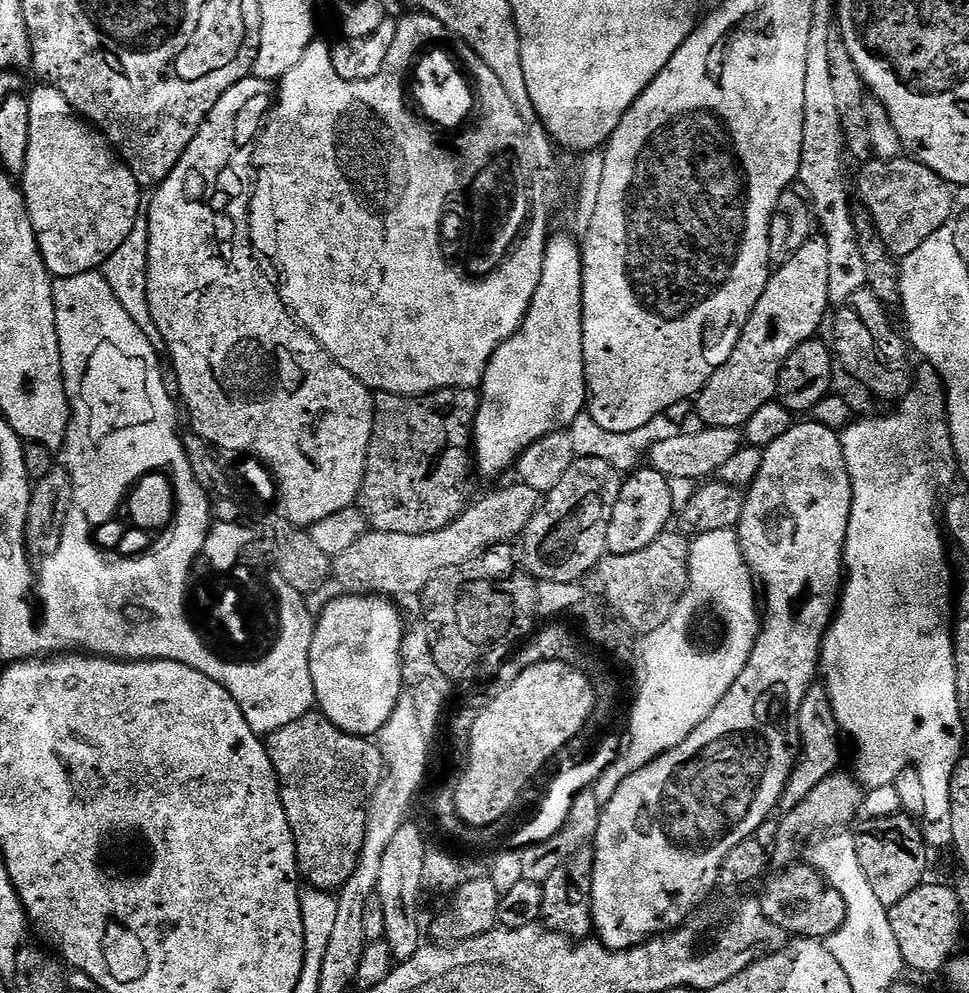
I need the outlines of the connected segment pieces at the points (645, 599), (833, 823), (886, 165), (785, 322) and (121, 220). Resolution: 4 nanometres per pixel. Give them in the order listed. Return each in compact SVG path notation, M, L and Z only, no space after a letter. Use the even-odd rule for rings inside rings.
M666 530L654 538L646 550L621 556L608 554L598 565L599 591L603 599L633 633L647 634L658 630L658 626L674 614L674 606L678 606L682 594L688 589L688 563L692 546L683 531L672 531Z
M837 770L831 776L826 777L792 812L783 817L780 824L780 833L776 836L776 849L773 847L770 852L770 860L773 865L788 866L797 859L796 843L800 836L812 836L815 832L820 832L823 828L828 830L840 830L855 818L861 815L862 805L865 800L865 789L855 775L847 776L843 770ZM796 856L796 857L795 857Z
M873 158L861 163L859 168L856 180L854 176L855 195L856 192L860 195L859 203L868 209L886 250L893 258L914 254L914 250L918 250L918 246L922 246L922 242L926 242L934 230L945 227L953 219L953 185L947 184L937 172L919 160Z
M813 238L790 258L790 262L779 265L769 275L766 290L762 290L762 298L758 298L758 306L750 314L742 334L738 338L738 346L726 358L726 362L714 375L704 383L699 396L695 397L696 416L705 428L739 428L743 429L755 412L766 402L770 402L776 395L778 378L786 358L802 342L813 339L816 332L824 324L824 315L830 312L828 303L828 287L830 286L830 250L826 250L826 242L822 238Z
M51 86L40 87L44 88L36 88L33 92L29 91L27 93L28 105L30 106L30 146L26 150L26 166L24 167L24 175L22 177L22 191L24 193L24 201L28 207L28 213L30 214L30 222L34 222L34 234L38 238L40 253L53 277L77 276L78 274L95 272L103 269L106 258L110 258L110 254L114 254L114 250L118 250L118 246L122 246L122 242L126 242L130 230L134 230L136 219L142 215L142 200L140 204L142 189L140 183L134 178L132 171L128 169L128 165L124 163L116 149L108 143L105 136L96 131L91 124L77 116L74 109L70 106L70 102L66 102L66 98L58 89Z

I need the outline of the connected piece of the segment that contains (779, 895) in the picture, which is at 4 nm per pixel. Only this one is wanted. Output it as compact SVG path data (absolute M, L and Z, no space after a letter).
M807 862L793 863L781 872L784 872L781 876L774 877L772 881L769 879L763 885L764 893L759 893L762 914L766 914L774 926L782 926L789 937L827 941L846 922L846 902L842 894L838 894L824 875Z

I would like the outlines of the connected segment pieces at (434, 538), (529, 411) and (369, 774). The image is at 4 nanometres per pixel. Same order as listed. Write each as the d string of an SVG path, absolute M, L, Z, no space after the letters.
M519 482L508 484L497 492L488 492L481 500L473 499L465 507L458 519L450 522L442 530L427 532L426 534L390 534L370 530L358 542L354 542L345 552L331 557L333 581L341 584L345 593L353 596L417 596L423 593L424 588L442 570L450 566L462 566L473 563L477 558L485 555L497 546L504 546L507 540L523 537L526 526L534 518L540 508L542 493L534 490L534 486L526 486Z
M564 232L558 233L557 236L556 233L549 235L545 246L544 265L541 268L541 281L538 282L538 288L534 290L533 300L530 302L526 318L522 321L517 332L502 346L498 346L498 350L492 355L492 360L488 364L488 369L484 375L484 383L478 389L480 394L480 409L476 415L476 430L474 433L474 464L478 472L481 472L484 476L500 476L507 468L509 471L531 444L555 432L571 429L574 418L578 418L578 414L585 411L588 399L588 383L584 377L584 351L582 350L582 318L584 317L584 307L582 306L583 265L584 257L577 237L575 240L574 237L567 236Z
M319 711L307 712L298 722L282 726L282 730L271 732L266 738L268 757L276 771L280 784L282 806L286 810L286 822L294 834L296 847L296 871L309 888L335 893L358 866L368 825L370 789L382 776L380 749L371 739L351 736L336 728Z

